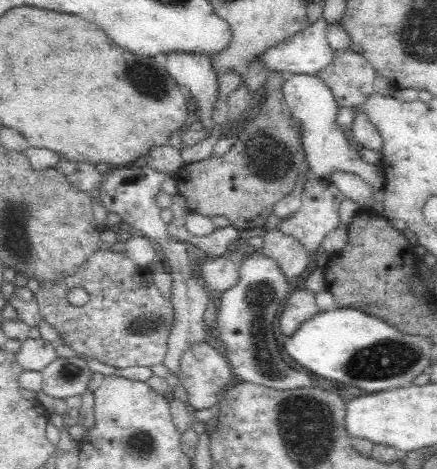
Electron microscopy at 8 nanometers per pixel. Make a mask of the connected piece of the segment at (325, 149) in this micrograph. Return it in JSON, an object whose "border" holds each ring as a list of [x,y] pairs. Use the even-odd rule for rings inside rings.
{"border":[[[290,75],[284,80],[281,90],[281,100],[285,101],[288,112],[296,121],[299,121],[299,126],[303,130],[300,139],[307,164],[309,164],[308,175],[313,178],[327,178],[333,171],[347,171],[362,177],[365,182],[371,184],[373,190],[381,194],[385,186],[382,163],[366,162],[361,156],[357,156],[355,150],[350,148],[350,139],[344,135],[335,121],[339,106],[335,102],[333,93],[326,88],[326,85],[315,76]]]}

